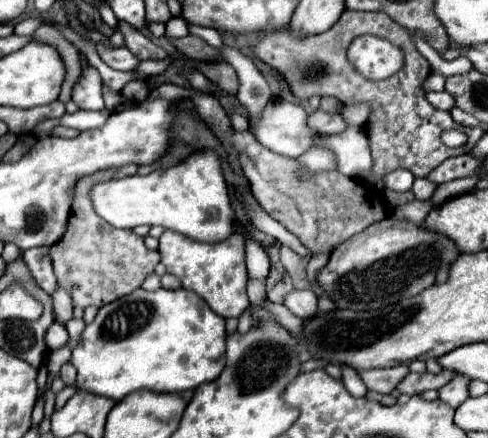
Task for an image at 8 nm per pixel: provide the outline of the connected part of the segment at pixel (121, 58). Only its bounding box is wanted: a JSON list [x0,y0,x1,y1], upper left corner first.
[97,44,139,70]

